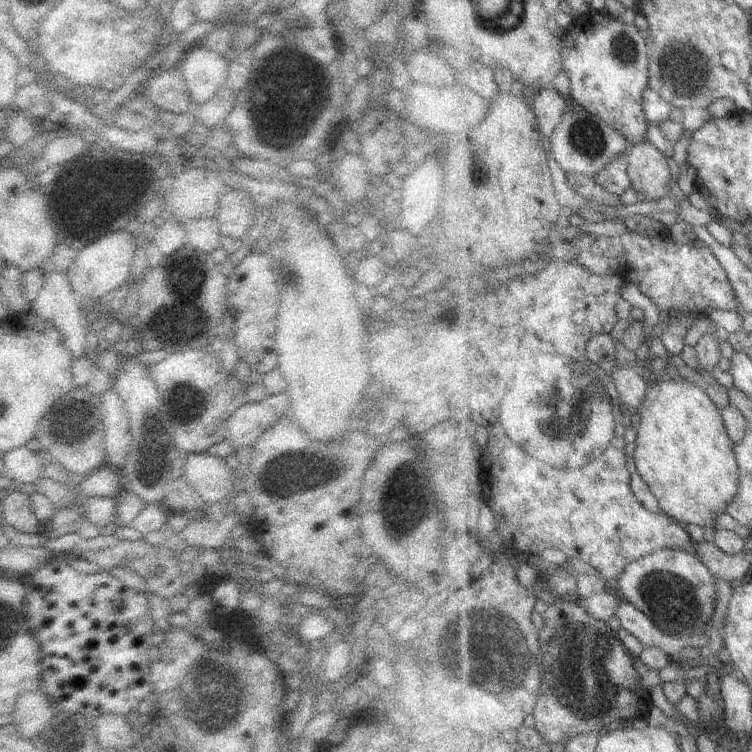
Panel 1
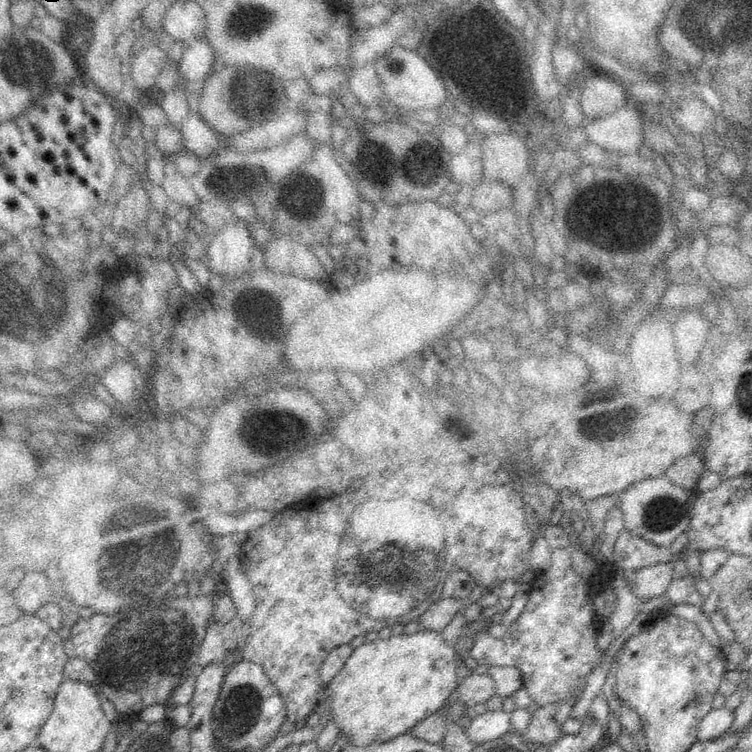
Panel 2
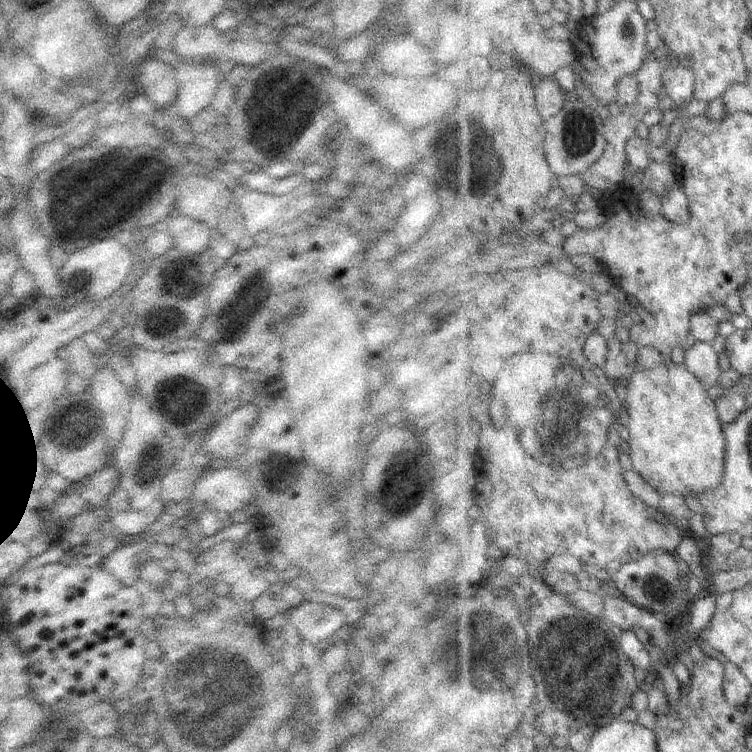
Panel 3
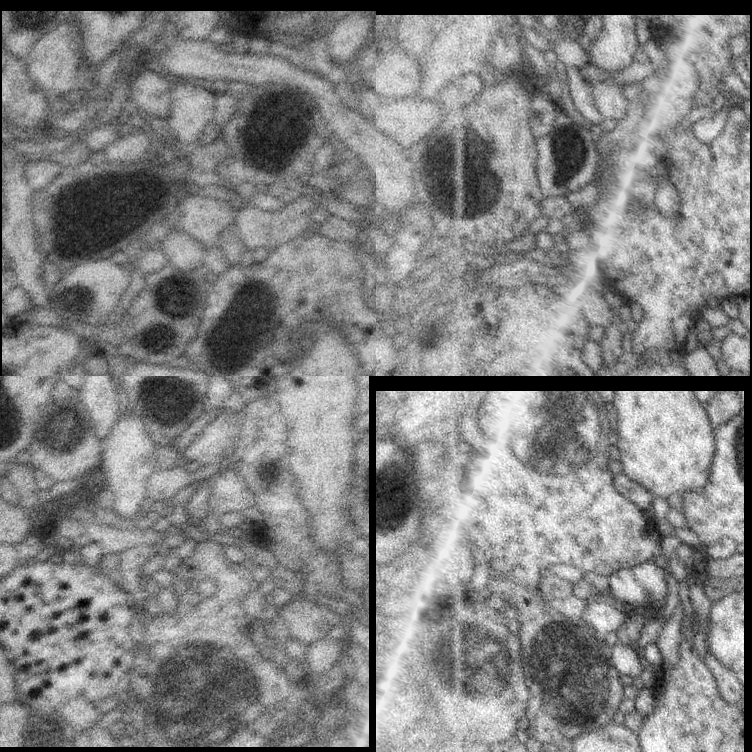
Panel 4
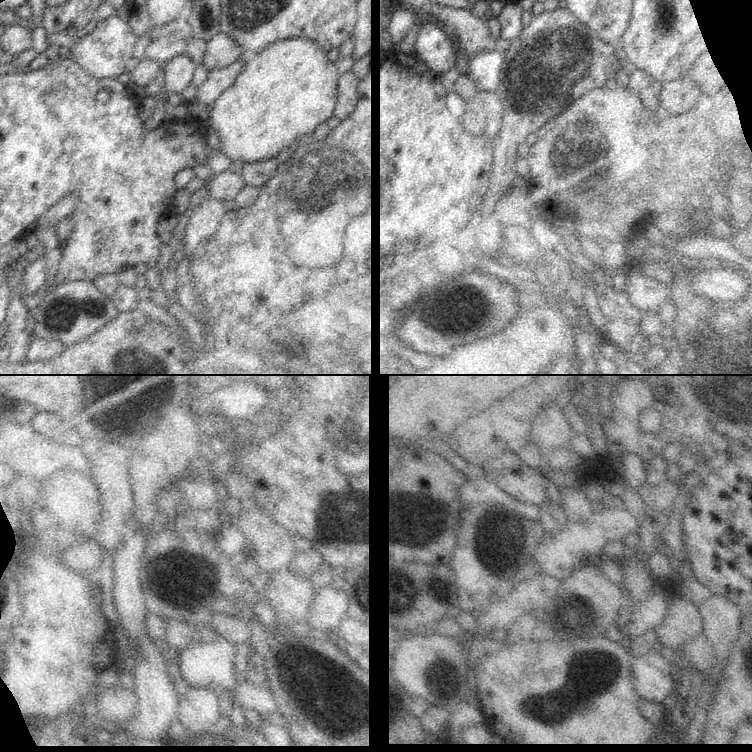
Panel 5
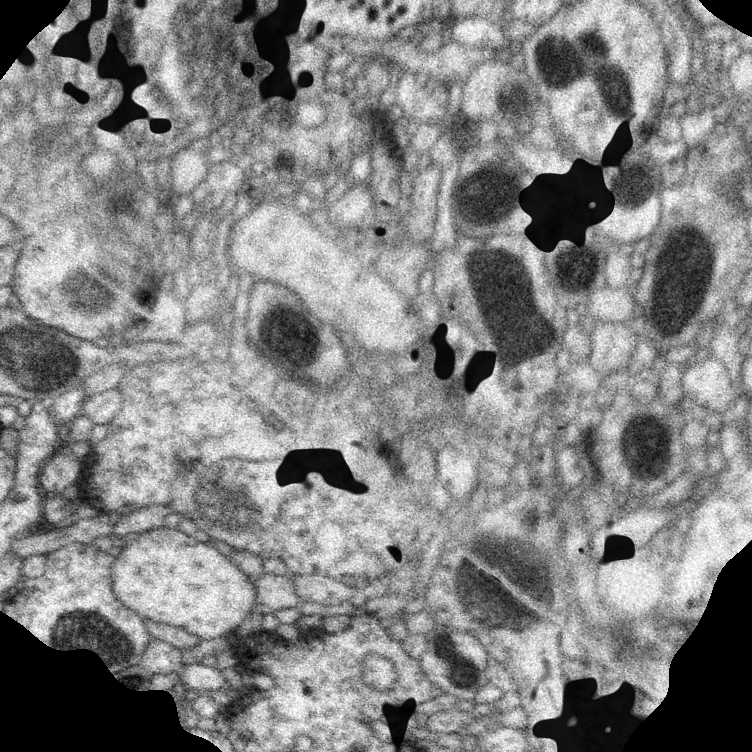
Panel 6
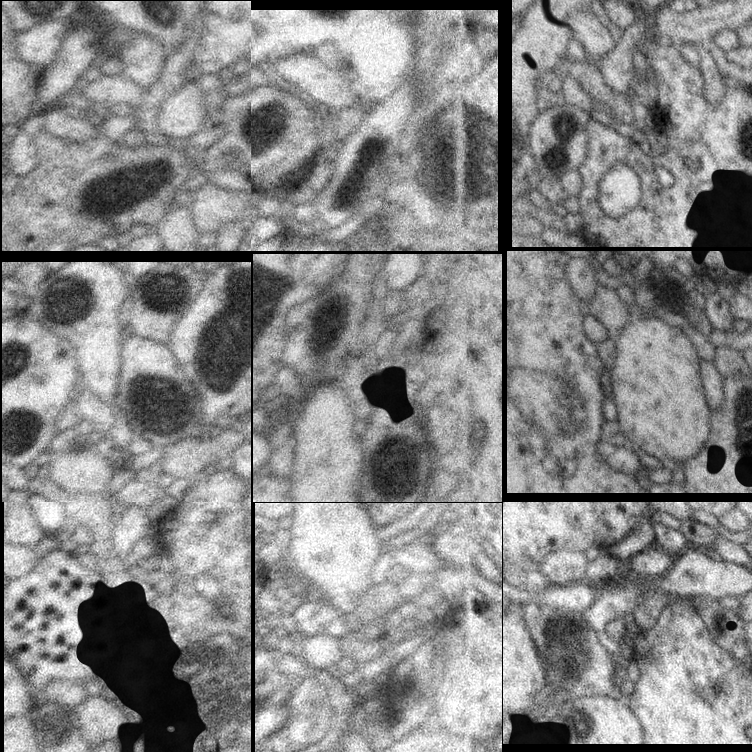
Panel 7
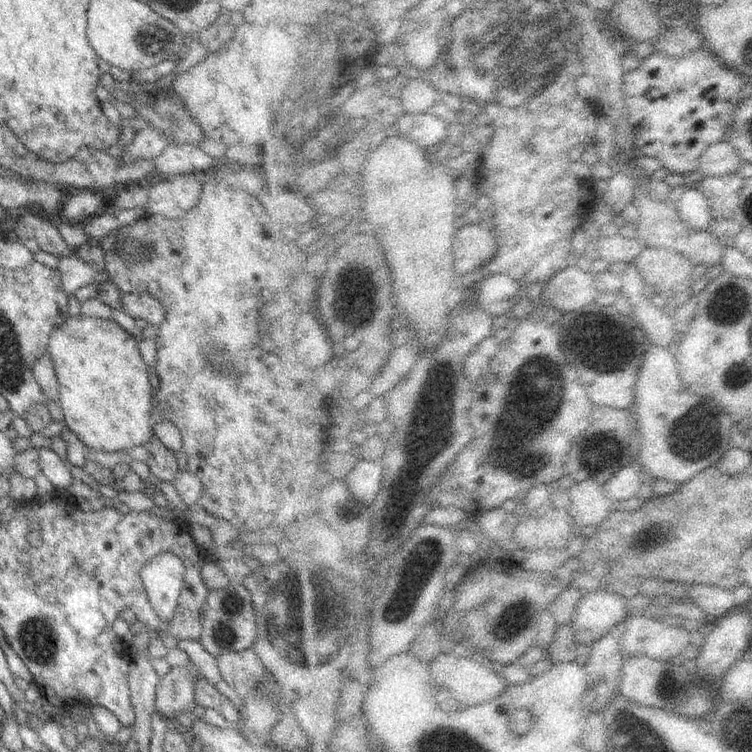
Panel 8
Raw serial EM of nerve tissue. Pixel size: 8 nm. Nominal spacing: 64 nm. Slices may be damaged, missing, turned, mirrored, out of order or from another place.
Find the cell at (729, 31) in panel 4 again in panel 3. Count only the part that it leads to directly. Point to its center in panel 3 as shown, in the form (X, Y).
(698, 19)

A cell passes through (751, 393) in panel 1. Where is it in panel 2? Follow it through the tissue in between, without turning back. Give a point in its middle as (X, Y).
(495, 724)

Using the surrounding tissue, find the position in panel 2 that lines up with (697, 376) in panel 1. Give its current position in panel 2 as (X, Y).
(459, 686)

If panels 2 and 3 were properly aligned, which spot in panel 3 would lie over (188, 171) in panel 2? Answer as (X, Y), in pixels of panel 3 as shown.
(129, 505)

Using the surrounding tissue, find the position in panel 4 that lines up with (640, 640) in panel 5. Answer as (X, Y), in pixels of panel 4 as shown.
(9, 479)

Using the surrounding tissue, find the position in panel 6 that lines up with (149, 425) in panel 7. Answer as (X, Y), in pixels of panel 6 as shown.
(483, 171)

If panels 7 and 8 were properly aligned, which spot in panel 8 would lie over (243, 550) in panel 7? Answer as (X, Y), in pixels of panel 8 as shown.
(498, 191)

